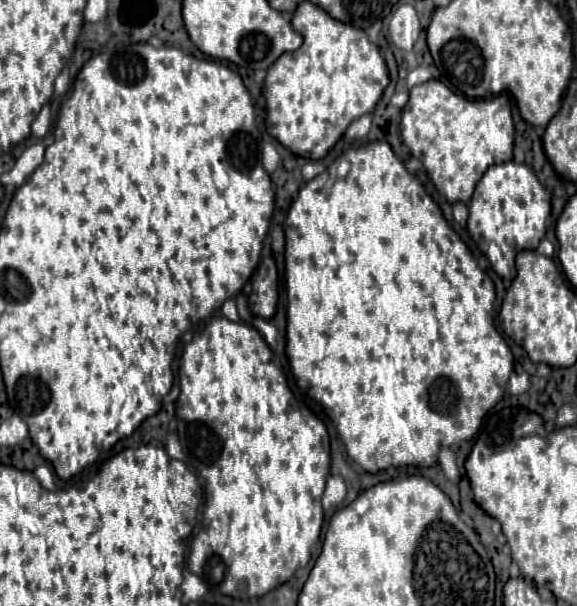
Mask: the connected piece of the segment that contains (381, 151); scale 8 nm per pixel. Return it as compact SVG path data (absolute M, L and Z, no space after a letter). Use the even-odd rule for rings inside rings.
M368 142L348 148L328 167L328 171L300 188L298 196L290 204L284 228L288 296L286 354L296 378L296 386L300 392L304 392L308 386L308 396L318 404L322 402L326 416L336 424L338 436L346 446L346 454L358 466L362 466L362 470L374 474L390 466L432 466L438 460L440 444L452 446L460 444L462 440L470 440L478 432L486 412L506 394L506 382L512 374L514 358L508 344L494 328L494 284L474 262L470 250L444 220L438 204L426 194L424 186L404 168L402 160L396 158L388 142Z

